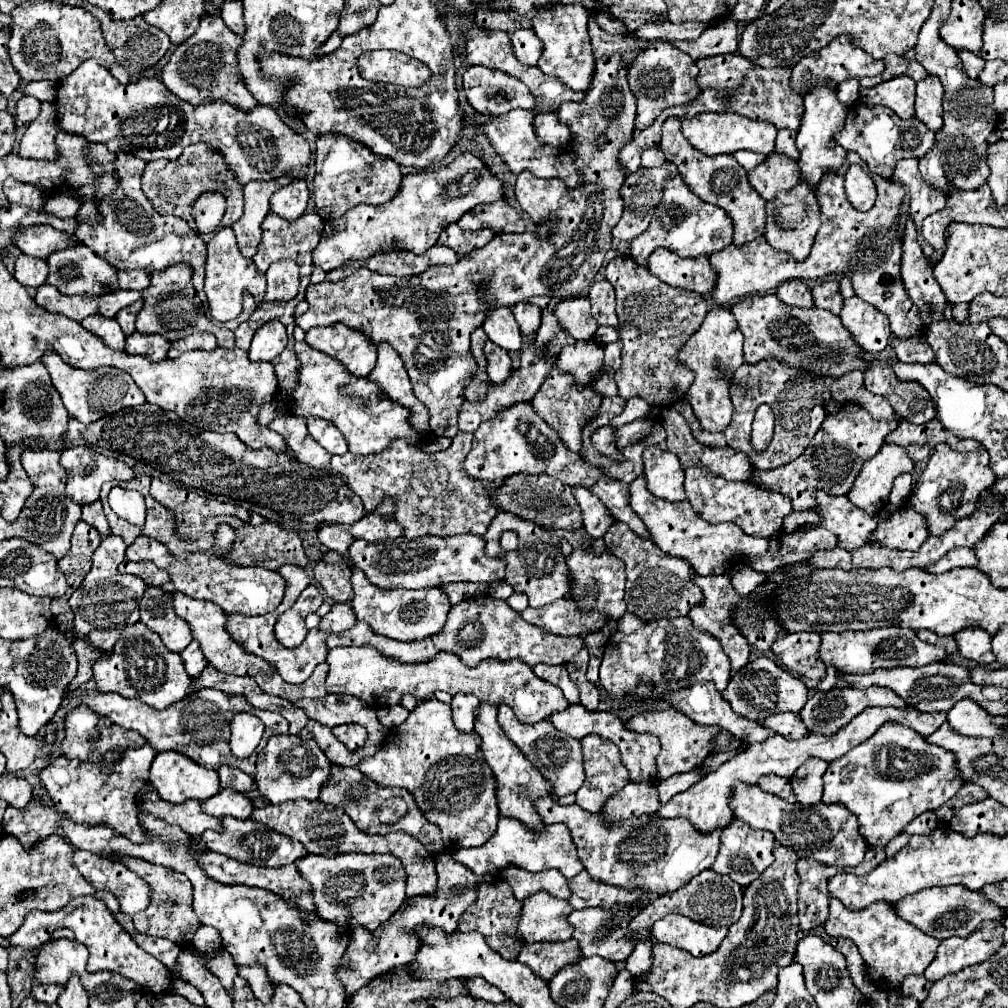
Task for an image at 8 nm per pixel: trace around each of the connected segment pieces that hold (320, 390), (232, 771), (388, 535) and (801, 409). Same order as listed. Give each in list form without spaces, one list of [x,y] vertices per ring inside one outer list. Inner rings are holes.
[[[297,342],[295,344],[297,358],[301,362],[299,366],[299,386],[293,392],[291,400],[291,410],[299,416],[319,416],[329,422],[333,422],[345,440],[349,442],[349,452],[351,454],[373,454],[373,452],[383,452],[389,448],[391,440],[403,438],[409,444],[417,446],[429,432],[415,432],[409,416],[409,408],[403,404],[393,404],[393,400],[383,398],[385,394],[369,376],[359,378],[353,376],[339,360],[333,360],[331,356],[323,354],[321,350],[309,346],[307,342]],[[379,398],[379,402],[375,402]]]
[[[221,766],[217,768],[217,774],[221,778],[221,788],[231,788],[237,792],[249,792],[253,788],[253,778],[239,768]]]
[[[385,500],[385,504],[381,504],[377,508],[377,512],[373,514],[365,514],[359,522],[351,524],[347,528],[347,532],[353,536],[353,538],[363,538],[367,542],[383,542],[383,540],[391,540],[391,538],[397,538],[397,536],[403,536],[403,528],[389,520],[389,514],[393,508],[393,502],[391,500]]]
[[[763,360],[759,364],[741,364],[733,376],[731,400],[735,410],[733,410],[731,424],[725,430],[727,446],[739,452],[749,452],[749,462],[759,470],[771,470],[795,460],[805,450],[805,446],[809,444],[809,440],[815,436],[815,432],[821,428],[821,422],[825,420],[821,378],[809,372],[801,372],[801,370],[795,372],[795,370],[783,368],[775,360]],[[763,402],[767,402],[773,408],[775,436],[767,450],[755,452],[749,446],[749,434],[751,434],[753,414],[757,406]]]

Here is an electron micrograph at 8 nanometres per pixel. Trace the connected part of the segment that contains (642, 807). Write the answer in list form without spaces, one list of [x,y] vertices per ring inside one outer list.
[[[629,782],[625,788],[621,788],[621,792],[605,800],[599,814],[605,816],[605,824],[617,824],[617,820],[625,820],[629,816],[653,814],[655,810],[659,810],[655,784]]]

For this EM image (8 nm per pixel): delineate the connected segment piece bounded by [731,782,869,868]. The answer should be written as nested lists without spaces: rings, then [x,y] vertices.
[[[741,782],[735,784],[733,798],[731,798],[731,810],[735,818],[743,820],[755,830],[769,830],[775,834],[777,842],[793,848],[799,858],[817,860],[825,866],[835,868],[847,868],[861,864],[869,844],[865,844],[865,838],[861,832],[857,832],[857,818],[853,812],[849,812],[843,804],[789,804],[773,794],[765,794],[759,786],[745,786]]]

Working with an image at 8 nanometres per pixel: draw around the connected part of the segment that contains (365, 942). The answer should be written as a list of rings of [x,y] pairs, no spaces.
[[[447,852],[437,854],[437,874],[439,874],[439,888],[435,896],[407,898],[407,902],[389,920],[385,920],[385,924],[381,924],[377,932],[369,932],[367,928],[353,928],[345,950],[345,964],[341,964],[341,968],[337,968],[335,972],[347,992],[345,1004],[349,1004],[349,998],[353,996],[355,990],[369,984],[373,978],[389,972],[393,966],[407,966],[413,962],[413,956],[417,956],[417,948],[421,944],[415,926],[455,932],[463,912],[475,902],[477,888],[481,884],[493,884],[495,880],[491,876],[477,876],[475,872],[469,872],[469,868],[455,862]]]

